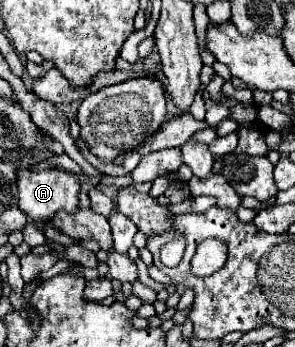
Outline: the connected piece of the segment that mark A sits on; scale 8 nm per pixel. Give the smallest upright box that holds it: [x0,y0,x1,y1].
[17,167,81,225]

